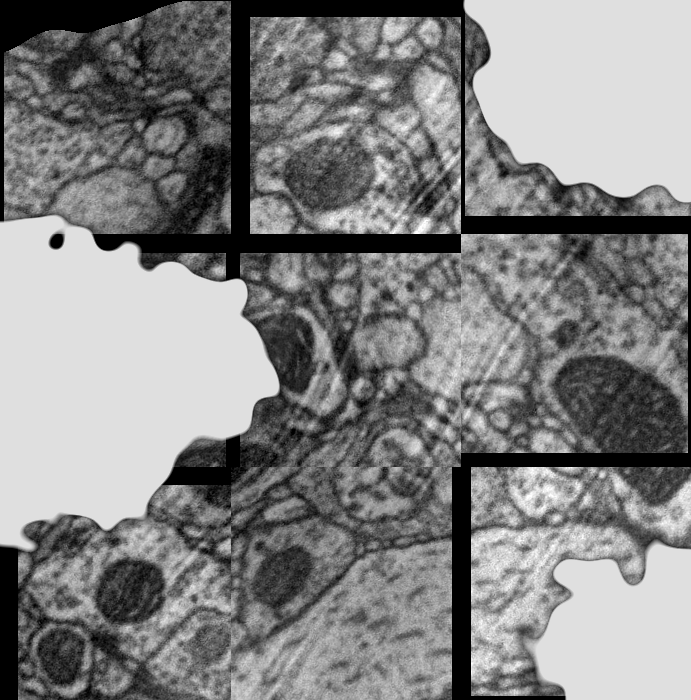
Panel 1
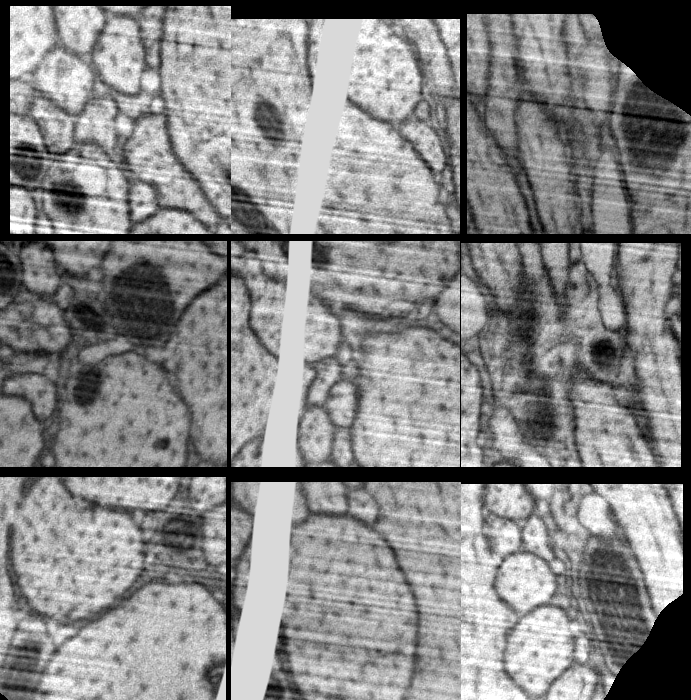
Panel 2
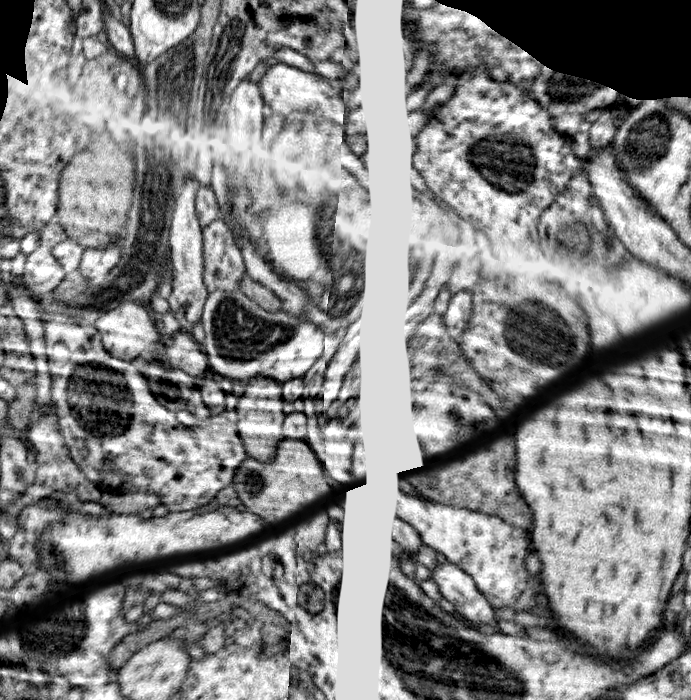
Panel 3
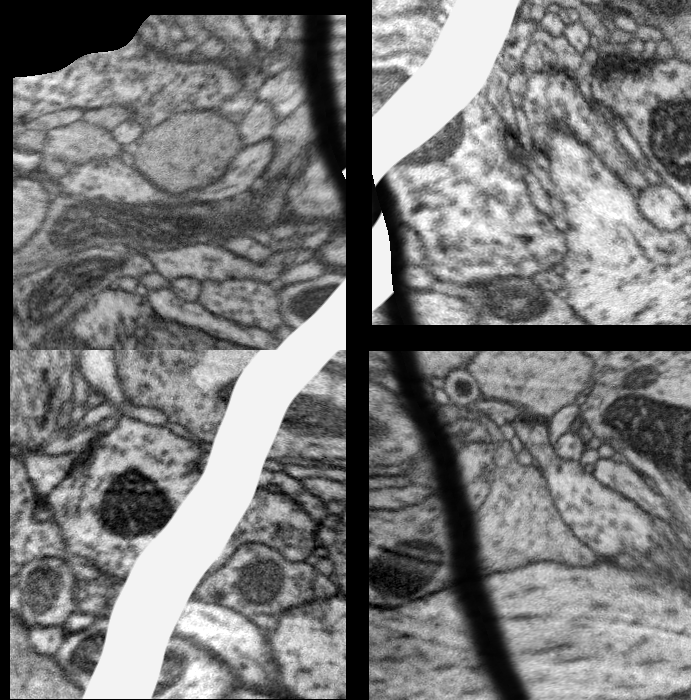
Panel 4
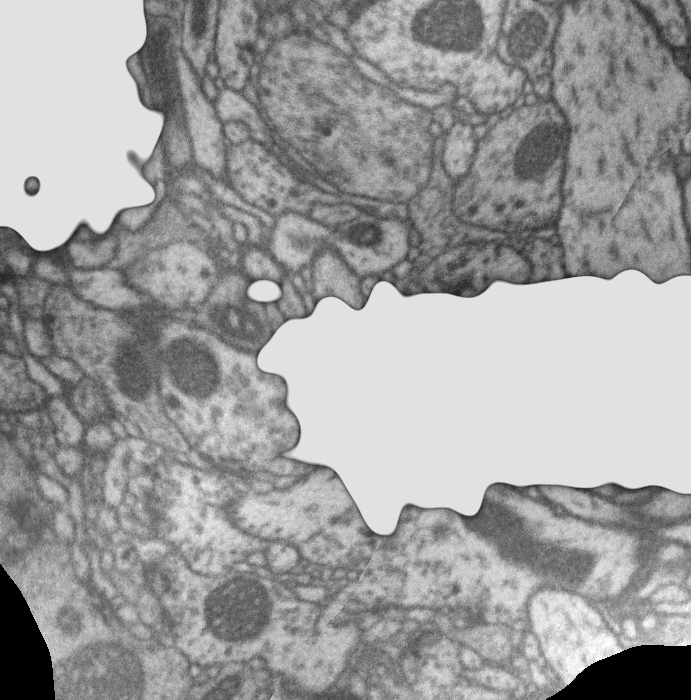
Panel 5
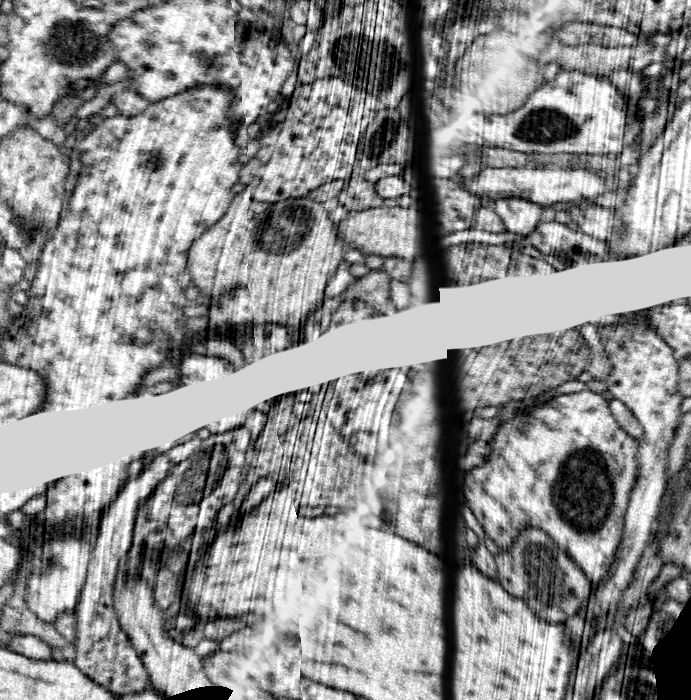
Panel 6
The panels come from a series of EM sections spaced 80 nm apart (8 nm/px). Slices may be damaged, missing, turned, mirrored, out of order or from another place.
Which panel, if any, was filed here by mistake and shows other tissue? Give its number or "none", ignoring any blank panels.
2

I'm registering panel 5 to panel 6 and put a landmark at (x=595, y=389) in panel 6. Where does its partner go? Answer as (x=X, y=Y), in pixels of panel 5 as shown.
(x=337, y=34)

